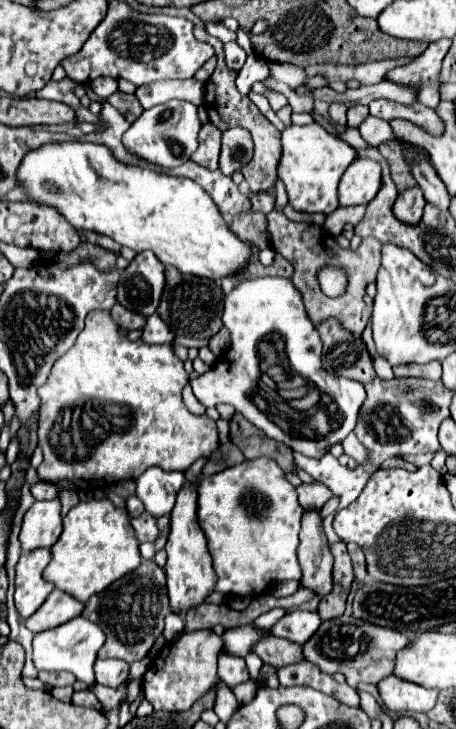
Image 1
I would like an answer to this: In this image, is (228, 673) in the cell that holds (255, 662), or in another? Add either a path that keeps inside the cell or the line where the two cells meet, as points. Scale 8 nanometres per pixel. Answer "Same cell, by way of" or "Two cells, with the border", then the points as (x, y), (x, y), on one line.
Two cells, with the border (244, 657), (250, 679)

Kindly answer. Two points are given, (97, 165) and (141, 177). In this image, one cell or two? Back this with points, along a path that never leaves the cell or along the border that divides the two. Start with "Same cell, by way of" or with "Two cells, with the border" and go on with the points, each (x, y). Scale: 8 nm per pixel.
Same cell, by way of (118, 174)

